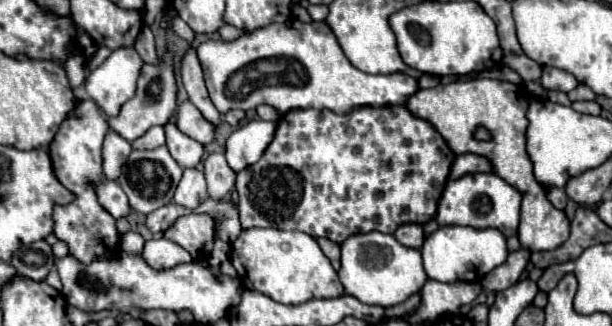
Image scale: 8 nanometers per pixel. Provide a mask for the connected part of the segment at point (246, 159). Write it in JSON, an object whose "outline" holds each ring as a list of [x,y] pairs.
{"outline":[[[251,120],[243,124],[239,130],[235,130],[227,138],[227,148],[225,148],[225,158],[227,164],[233,172],[241,172],[247,166],[255,164],[269,142],[273,140],[275,132],[275,122],[265,122],[265,120]]]}

